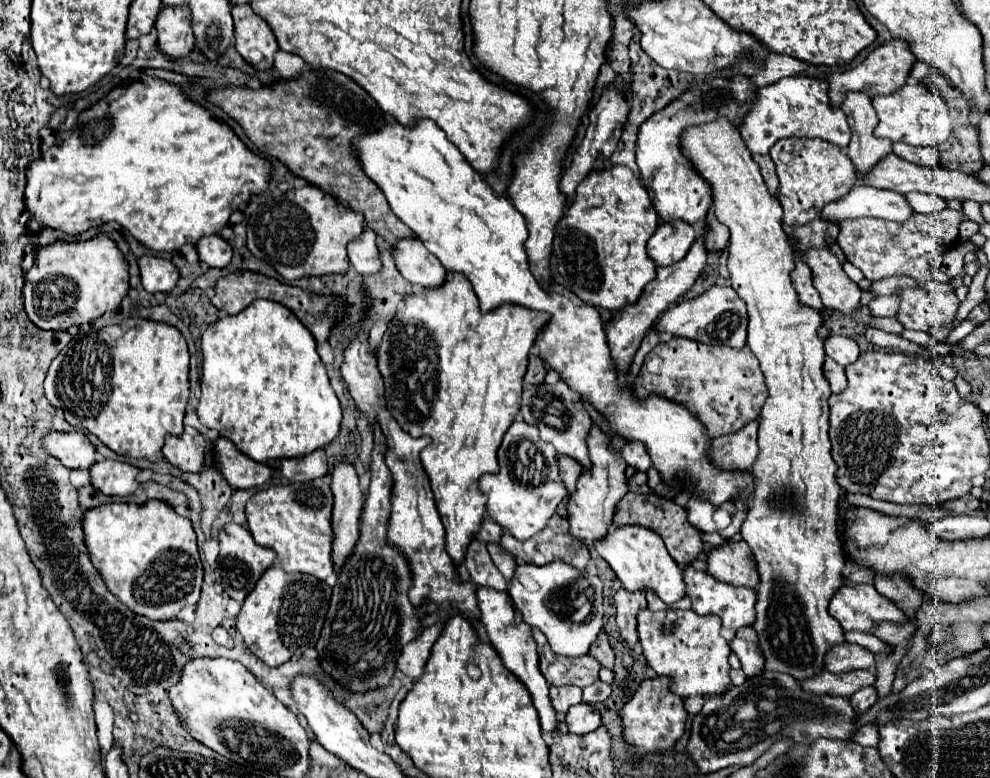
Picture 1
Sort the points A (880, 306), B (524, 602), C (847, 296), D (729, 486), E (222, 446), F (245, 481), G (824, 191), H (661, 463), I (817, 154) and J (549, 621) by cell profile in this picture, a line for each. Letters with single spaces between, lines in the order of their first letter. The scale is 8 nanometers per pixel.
A
B J
C
D H
E F
G I

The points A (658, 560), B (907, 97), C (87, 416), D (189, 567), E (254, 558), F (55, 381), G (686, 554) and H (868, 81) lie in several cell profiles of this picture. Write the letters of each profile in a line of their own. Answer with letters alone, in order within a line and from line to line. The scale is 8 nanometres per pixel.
A
B
C F
D
E
G
H

